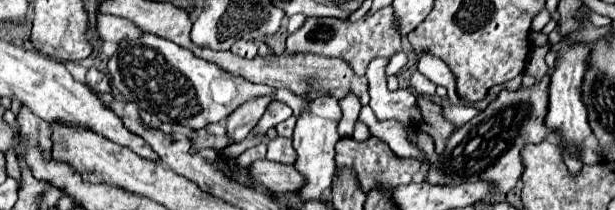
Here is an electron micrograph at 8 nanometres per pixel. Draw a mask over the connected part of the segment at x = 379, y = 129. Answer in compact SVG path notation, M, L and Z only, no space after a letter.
M365 105L361 109L361 121L369 127L369 131L375 137L381 137L385 143L389 143L389 147L397 155L401 155L401 157L421 157L419 149L407 141L405 125L401 125L399 121L377 121L369 105Z

